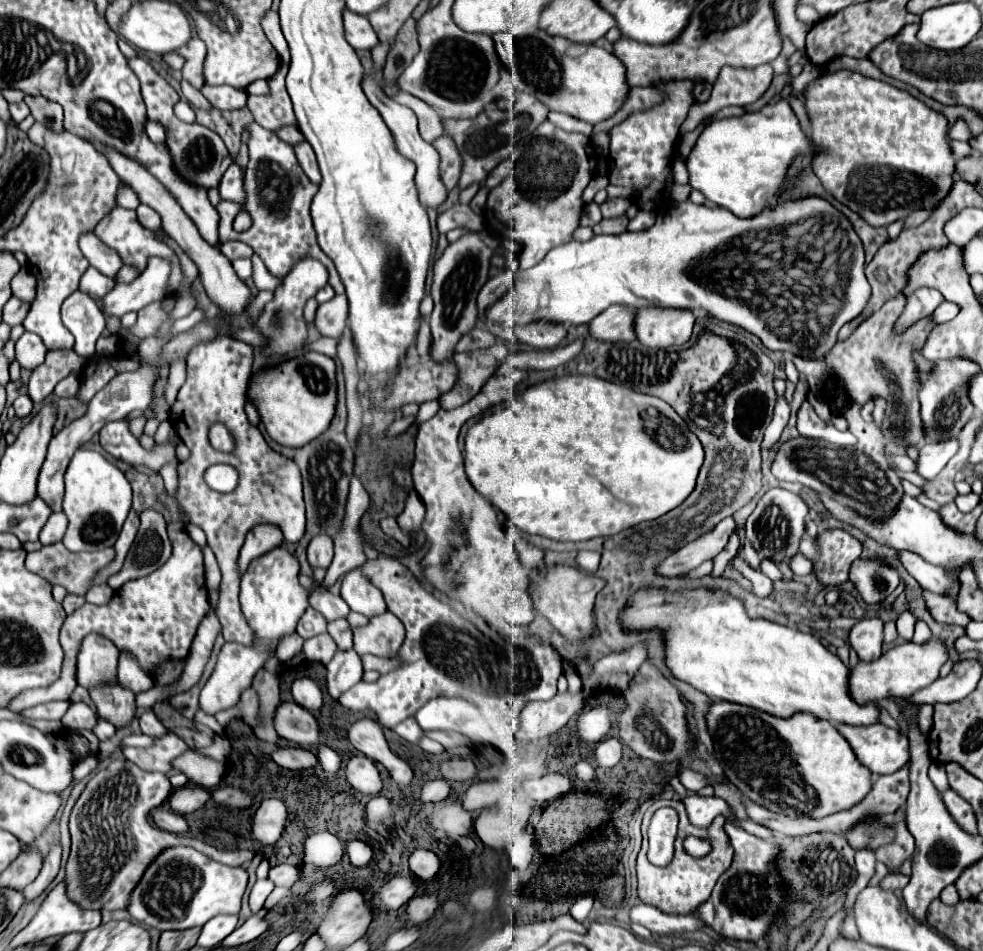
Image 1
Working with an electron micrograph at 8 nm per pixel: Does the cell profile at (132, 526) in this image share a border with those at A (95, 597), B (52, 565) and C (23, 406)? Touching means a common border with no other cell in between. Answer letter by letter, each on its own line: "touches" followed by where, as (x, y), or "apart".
A: touches (99, 585)
B: touches (105, 565)
C: apart

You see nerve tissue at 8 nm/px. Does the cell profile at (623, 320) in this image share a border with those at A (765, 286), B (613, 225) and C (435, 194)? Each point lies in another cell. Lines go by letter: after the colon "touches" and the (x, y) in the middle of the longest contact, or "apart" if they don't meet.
A: touches (610, 306)
B: apart
C: apart

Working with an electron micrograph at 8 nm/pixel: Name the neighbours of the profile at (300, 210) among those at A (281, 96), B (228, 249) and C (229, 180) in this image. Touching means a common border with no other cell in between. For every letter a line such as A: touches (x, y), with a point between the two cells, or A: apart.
A: touches (263, 127)
B: touches (241, 242)
C: touches (244, 192)

